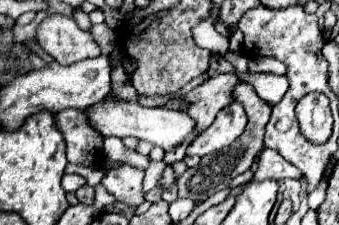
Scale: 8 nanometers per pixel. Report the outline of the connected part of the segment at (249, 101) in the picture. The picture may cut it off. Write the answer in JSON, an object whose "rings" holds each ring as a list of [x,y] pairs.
{"rings":[[[240,82],[240,84],[234,88],[234,98],[236,98],[238,102],[242,102],[242,106],[244,106],[244,110],[246,110],[246,114],[248,114],[248,126],[246,126],[244,134],[242,134],[230,148],[224,148],[224,150],[216,150],[216,152],[212,152],[212,154],[206,154],[206,156],[202,156],[202,160],[200,160],[198,166],[188,168],[188,170],[180,176],[180,180],[178,180],[178,184],[176,184],[176,186],[178,186],[178,198],[206,200],[206,198],[212,196],[214,192],[226,188],[232,178],[236,178],[238,174],[246,172],[246,170],[252,166],[252,162],[254,162],[256,154],[260,152],[260,148],[264,148],[262,138],[264,138],[264,126],[268,124],[270,110],[272,110],[270,104],[266,104],[264,100],[260,100],[258,94],[252,90],[252,86],[246,84],[246,82]]]}

